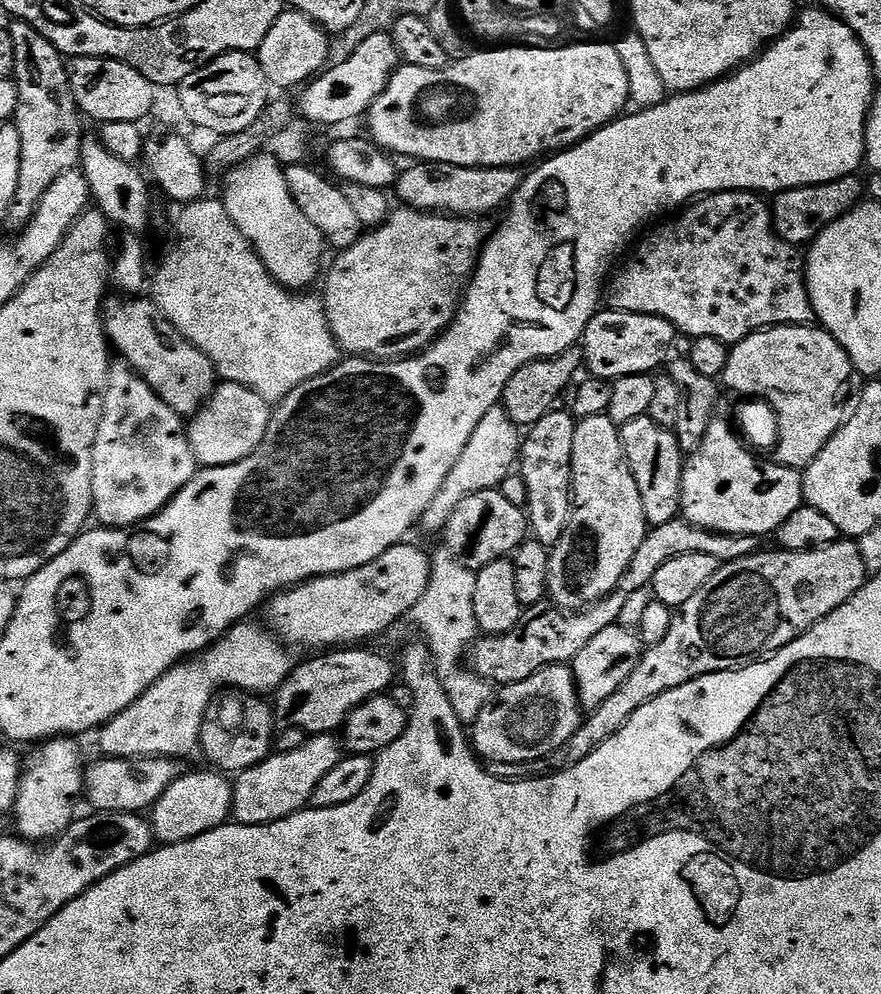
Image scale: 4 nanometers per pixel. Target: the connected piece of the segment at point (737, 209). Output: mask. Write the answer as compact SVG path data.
M710 192L693 200L677 216L677 220L661 228L653 227L653 232L635 245L636 260L628 260L615 269L606 288L609 309L661 316L671 322L677 333L685 332L688 338L718 338L729 346L762 328L813 323L808 283L804 281L805 257L797 245L787 244L776 232L769 201L763 195Z

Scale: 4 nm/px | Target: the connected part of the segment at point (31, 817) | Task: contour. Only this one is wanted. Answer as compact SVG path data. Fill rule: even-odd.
M57 738L41 743L22 768L20 789L16 795L14 813L16 828L29 842L51 842L60 839L77 819L76 799L84 792L85 761L80 761L80 748L72 738Z

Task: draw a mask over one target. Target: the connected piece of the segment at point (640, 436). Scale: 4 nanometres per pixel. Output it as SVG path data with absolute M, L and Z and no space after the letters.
M648 415L634 418L634 422L619 425L624 461L638 482L638 494L642 494L642 514L646 514L649 525L657 528L681 515L680 491L682 474L686 463L685 453L680 451L680 442L671 428L658 426Z

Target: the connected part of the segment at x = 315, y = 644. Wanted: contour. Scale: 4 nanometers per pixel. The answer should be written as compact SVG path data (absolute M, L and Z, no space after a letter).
M409 542L394 545L386 554L382 554L374 562L362 566L358 570L344 572L341 576L317 576L314 580L306 580L273 597L272 624L275 635L285 645L305 644L312 650L332 650L337 646L356 646L361 642L368 642L371 636L384 632L395 620L400 620L411 613L412 607L420 601L422 594L426 594L431 578L431 564L429 553L415 548Z

